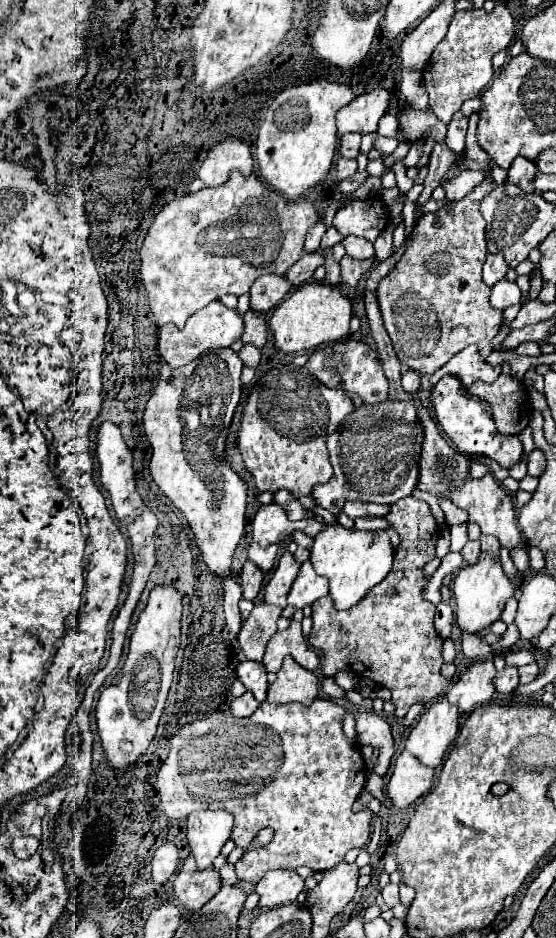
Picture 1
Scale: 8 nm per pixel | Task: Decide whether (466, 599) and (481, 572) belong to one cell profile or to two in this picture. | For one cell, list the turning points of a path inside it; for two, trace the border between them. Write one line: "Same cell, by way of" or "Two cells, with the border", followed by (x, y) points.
Same cell, by way of (479, 587)

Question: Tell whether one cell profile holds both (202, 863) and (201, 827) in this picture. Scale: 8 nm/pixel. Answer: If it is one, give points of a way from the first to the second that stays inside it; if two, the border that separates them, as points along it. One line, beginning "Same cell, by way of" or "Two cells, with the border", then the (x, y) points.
Same cell, by way of (200, 845)

